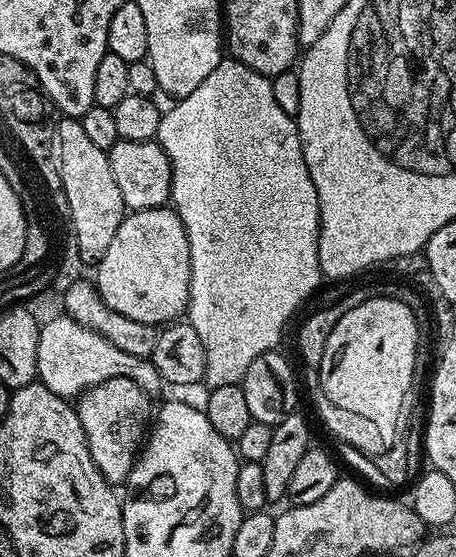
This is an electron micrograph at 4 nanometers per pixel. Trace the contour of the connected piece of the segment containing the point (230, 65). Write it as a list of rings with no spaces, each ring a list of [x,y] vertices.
[[[233,59],[221,60],[205,81],[202,81],[194,93],[184,99],[177,99],[171,104],[173,107],[160,116],[158,133],[155,142],[162,145],[166,157],[172,166],[172,198],[171,206],[180,220],[190,241],[190,293],[186,308],[187,322],[192,324],[194,333],[198,333],[198,341],[202,341],[204,350],[203,382],[209,388],[240,383],[244,378],[246,369],[250,369],[250,361],[262,353],[279,348],[280,334],[288,323],[288,318],[303,305],[304,299],[312,295],[312,290],[322,283],[320,262],[318,261],[318,243],[316,237],[320,232],[320,206],[318,193],[314,189],[314,181],[310,181],[310,173],[304,164],[304,154],[300,148],[300,134],[296,128],[296,120],[291,115],[282,113],[278,101],[274,101],[271,80],[256,70],[242,65]]]

